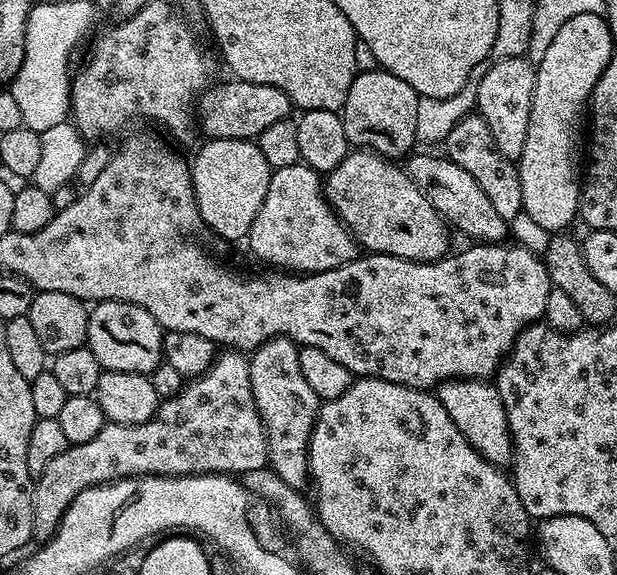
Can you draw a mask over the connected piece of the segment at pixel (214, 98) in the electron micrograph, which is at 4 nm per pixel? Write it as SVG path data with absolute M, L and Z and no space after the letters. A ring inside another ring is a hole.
M235 78L229 81L229 84L217 83L209 87L198 101L198 128L205 132L205 137L213 140L252 140L258 138L266 126L274 126L274 122L282 122L293 115L294 105L288 95L278 90L278 86L251 84Z

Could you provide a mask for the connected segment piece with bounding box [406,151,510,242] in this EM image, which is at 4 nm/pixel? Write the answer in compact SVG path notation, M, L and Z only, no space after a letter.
M419 152L407 157L406 171L414 186L422 190L422 194L428 199L430 206L434 206L439 216L455 231L457 228L458 231L465 232L470 238L469 241L503 241L510 228L509 221L504 220L498 210L494 210L490 198L486 198L486 193L482 191L482 186L478 186L478 182L474 182L474 177L466 174L462 166L458 166L443 154L431 156L428 152Z

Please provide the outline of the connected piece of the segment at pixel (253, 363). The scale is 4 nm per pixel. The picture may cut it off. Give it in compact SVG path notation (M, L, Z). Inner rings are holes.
M287 338L267 340L248 356L248 365L254 402L258 406L258 414L262 418L262 426L268 439L270 468L287 486L300 490L310 480L308 443L322 401L314 394L314 390L310 390L306 378L302 378L302 365L298 362L299 353L300 348Z

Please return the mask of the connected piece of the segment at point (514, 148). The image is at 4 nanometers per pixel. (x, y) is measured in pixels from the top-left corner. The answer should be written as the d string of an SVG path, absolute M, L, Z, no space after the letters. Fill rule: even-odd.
M527 55L511 56L489 63L482 82L474 85L475 111L486 122L486 126L490 126L494 146L498 146L506 159L513 162L519 161L522 150L526 147L526 130L530 130L530 106L535 85L536 65Z

